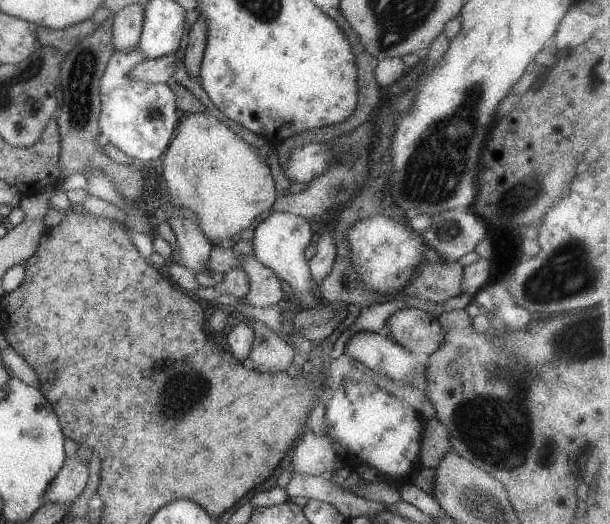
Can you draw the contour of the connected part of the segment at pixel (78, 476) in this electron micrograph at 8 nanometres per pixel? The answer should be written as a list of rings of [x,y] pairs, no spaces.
[[[76,454],[66,457],[62,469],[46,489],[44,504],[62,503],[70,506],[84,491],[88,475],[88,461],[82,460]]]

